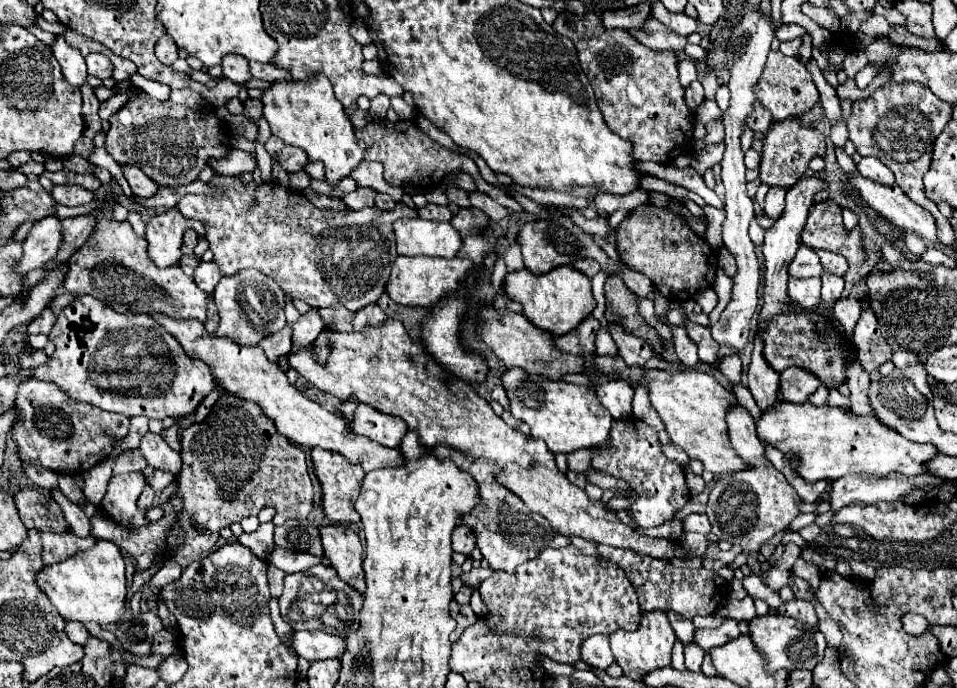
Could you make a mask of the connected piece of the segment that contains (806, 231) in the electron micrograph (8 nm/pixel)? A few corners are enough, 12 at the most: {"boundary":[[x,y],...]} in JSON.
{"boundary":[[833,199],[811,207],[801,241],[839,253],[849,265],[869,259],[861,229],[845,229]]}

